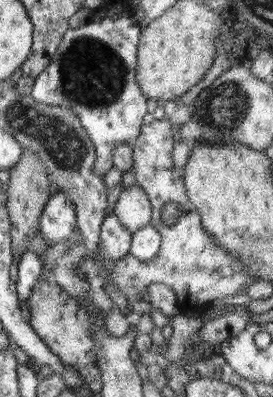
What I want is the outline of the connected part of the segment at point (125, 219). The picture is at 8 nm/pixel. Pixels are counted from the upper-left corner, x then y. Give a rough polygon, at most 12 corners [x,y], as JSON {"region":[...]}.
{"region":[[135,183],[119,195],[113,213],[135,233],[151,222],[151,202]]}

